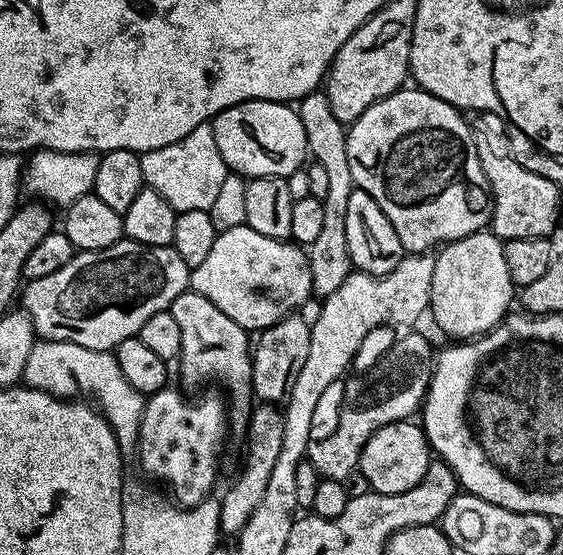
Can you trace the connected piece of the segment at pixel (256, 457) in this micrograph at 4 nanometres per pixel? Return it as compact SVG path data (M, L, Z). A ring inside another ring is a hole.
M258 403L249 413L247 425L247 437L249 436L249 457L246 458L245 473L241 480L237 480L221 501L221 531L226 537L236 538L240 536L243 526L247 526L247 518L255 514L255 506L263 499L263 490L267 490L267 482L271 478L271 469L279 458L279 450L283 446L283 426L285 417L282 409L275 404Z

